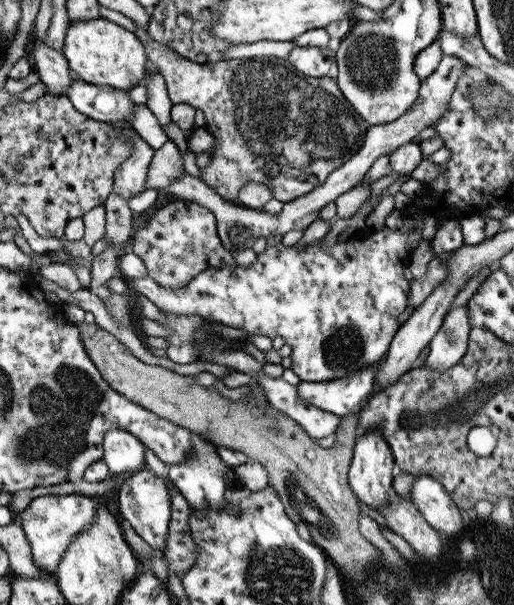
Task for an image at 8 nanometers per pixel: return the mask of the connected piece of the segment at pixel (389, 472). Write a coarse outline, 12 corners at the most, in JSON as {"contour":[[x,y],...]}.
{"contour":[[381,430],[358,433],[349,486],[381,511],[396,474]]}

